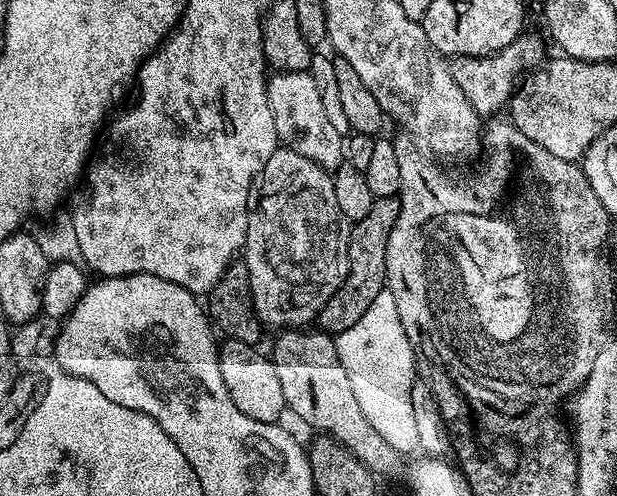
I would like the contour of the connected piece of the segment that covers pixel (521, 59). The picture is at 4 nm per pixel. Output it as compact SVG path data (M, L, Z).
M523 33L518 36L516 41L512 41L512 45L491 55L481 55L479 59L455 58L452 66L456 85L460 85L460 89L464 89L464 97L468 97L472 109L476 109L479 116L497 116L494 114L501 107L503 110L509 104L510 96L514 94L519 80L527 73L543 66L544 60L547 58L545 55L546 51L542 48L541 41L534 35Z

